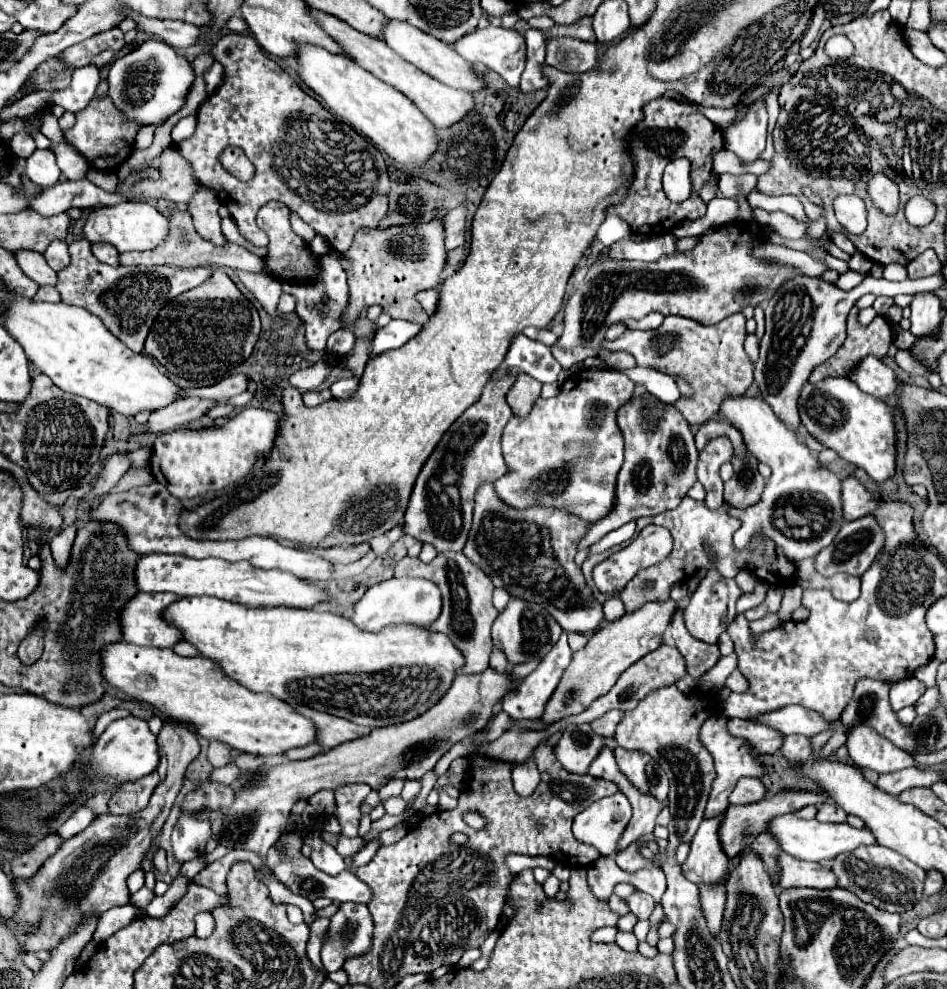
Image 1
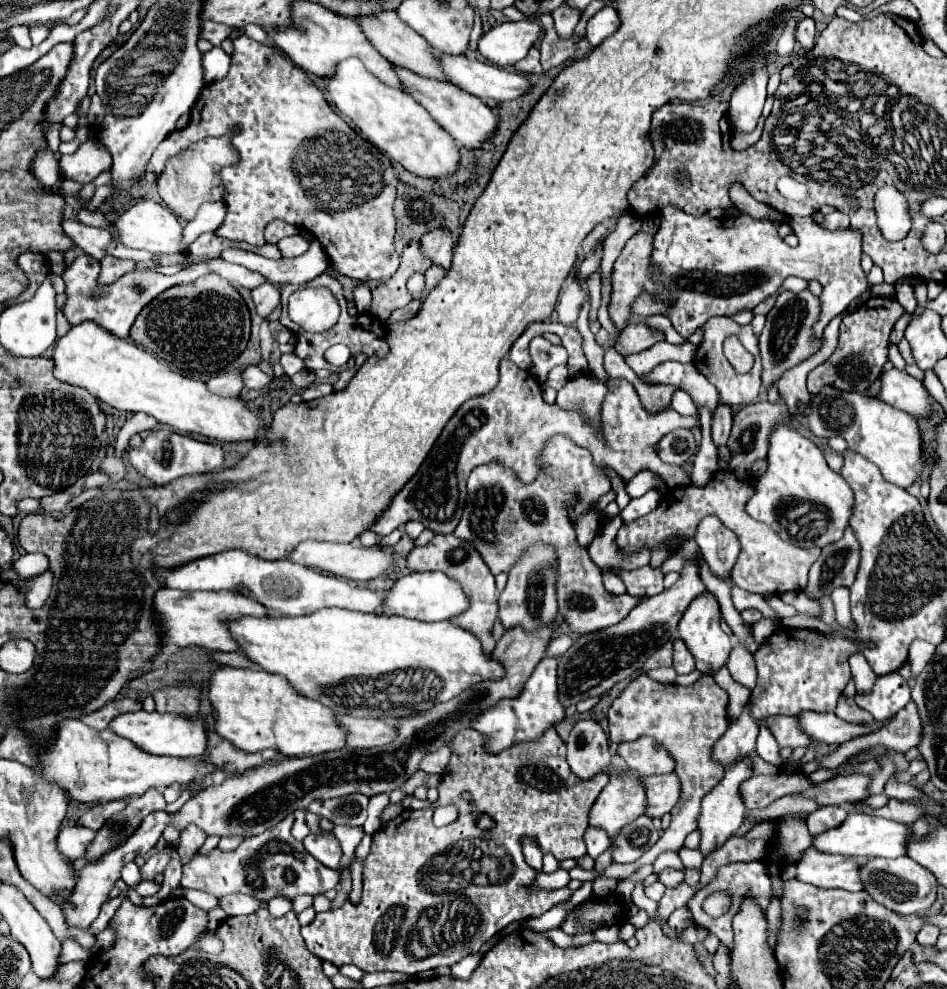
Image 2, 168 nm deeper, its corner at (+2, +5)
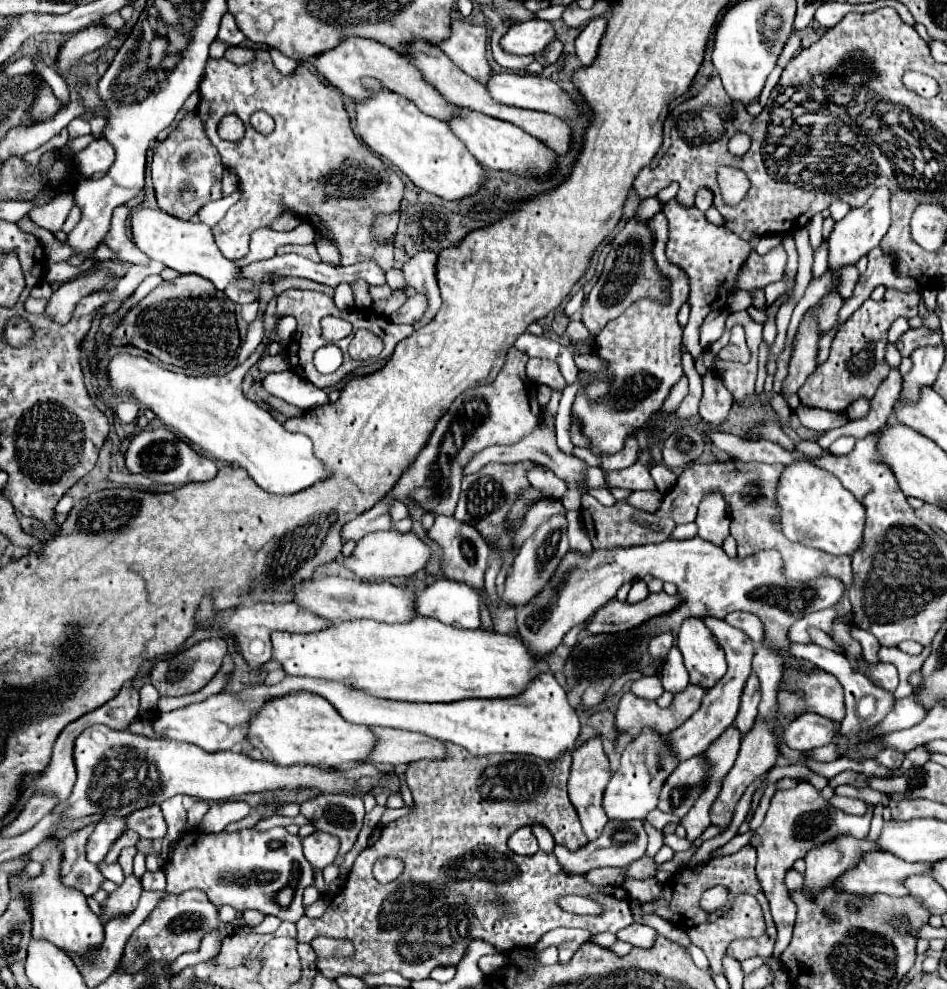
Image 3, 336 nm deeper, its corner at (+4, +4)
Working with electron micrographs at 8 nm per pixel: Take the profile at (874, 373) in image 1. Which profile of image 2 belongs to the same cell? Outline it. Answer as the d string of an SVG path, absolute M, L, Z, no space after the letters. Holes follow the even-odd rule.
M889 369L879 375L879 399L913 417L927 417L931 413L927 389L921 381L905 371Z

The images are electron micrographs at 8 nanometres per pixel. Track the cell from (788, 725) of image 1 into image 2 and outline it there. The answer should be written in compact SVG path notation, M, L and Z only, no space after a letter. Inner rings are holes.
M797 713L797 723L807 733L813 741L823 741L829 745L841 745L853 737L871 733L879 729L883 723L875 721L871 727L869 725L855 725L839 719L835 713Z

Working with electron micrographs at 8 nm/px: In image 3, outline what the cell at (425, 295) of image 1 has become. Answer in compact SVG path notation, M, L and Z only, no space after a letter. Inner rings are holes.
M397 268L387 270L387 284L389 284L393 290L401 290L401 288L405 288L405 282L403 282L403 274L401 274L401 270L397 270Z

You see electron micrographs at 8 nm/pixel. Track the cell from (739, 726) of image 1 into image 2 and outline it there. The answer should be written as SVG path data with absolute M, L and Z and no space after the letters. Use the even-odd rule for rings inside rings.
M767 717L765 721L757 721L759 725L769 727L773 737L777 739L779 747L805 747L811 743L811 737L805 737L805 733L797 727L795 717Z

